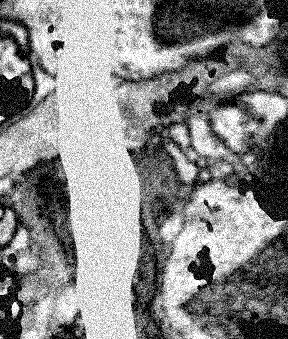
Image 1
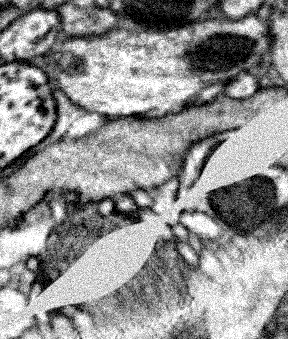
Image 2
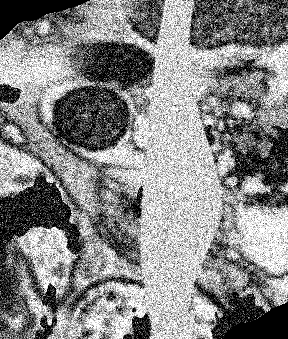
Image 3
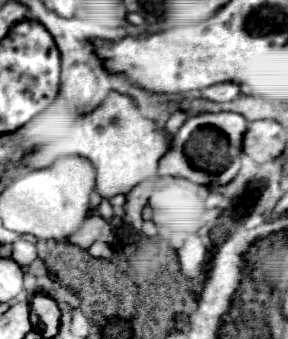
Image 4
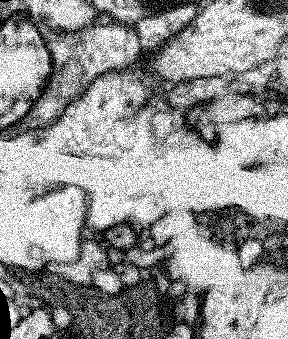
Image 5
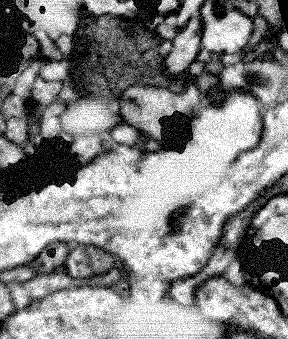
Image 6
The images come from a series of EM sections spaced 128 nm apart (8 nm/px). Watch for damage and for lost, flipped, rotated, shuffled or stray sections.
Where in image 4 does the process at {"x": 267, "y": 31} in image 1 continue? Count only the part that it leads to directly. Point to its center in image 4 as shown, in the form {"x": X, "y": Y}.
{"x": 227, "y": 92}

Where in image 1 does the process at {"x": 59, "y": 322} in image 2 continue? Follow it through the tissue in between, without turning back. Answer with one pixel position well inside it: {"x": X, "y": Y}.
{"x": 0, "y": 233}

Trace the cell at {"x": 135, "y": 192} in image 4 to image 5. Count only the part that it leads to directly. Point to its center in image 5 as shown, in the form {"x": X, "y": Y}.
{"x": 122, "y": 236}

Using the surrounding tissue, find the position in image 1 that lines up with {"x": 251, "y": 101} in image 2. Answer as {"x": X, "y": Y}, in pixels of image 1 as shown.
{"x": 270, "y": 60}

